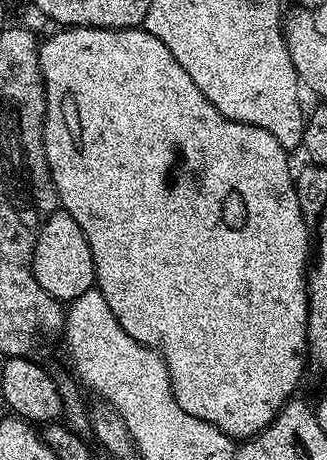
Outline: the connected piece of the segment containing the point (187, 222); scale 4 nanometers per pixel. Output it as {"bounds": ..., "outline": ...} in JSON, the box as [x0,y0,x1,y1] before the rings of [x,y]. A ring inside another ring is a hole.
{"bounds":[37,27,309,441],"outline":[[[67,27],[57,29],[50,39],[42,38],[37,52],[45,82],[45,156],[60,206],[83,229],[95,265],[95,287],[103,293],[111,313],[123,329],[144,347],[158,351],[169,370],[175,401],[183,413],[199,417],[227,433],[234,441],[258,435],[294,398],[301,374],[307,367],[307,317],[309,288],[305,285],[309,262],[309,230],[299,209],[295,175],[289,172],[287,149],[255,125],[225,119],[187,77],[183,65],[171,57],[171,49],[141,27]]]}

